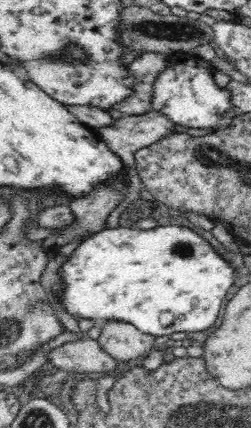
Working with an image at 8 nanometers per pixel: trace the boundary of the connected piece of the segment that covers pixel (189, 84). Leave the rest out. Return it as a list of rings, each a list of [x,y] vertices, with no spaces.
[[[188,52],[171,54],[171,68],[156,78],[151,101],[154,110],[167,115],[177,125],[196,129],[224,129],[234,118],[228,87],[220,89],[214,82],[212,70],[201,58]]]

